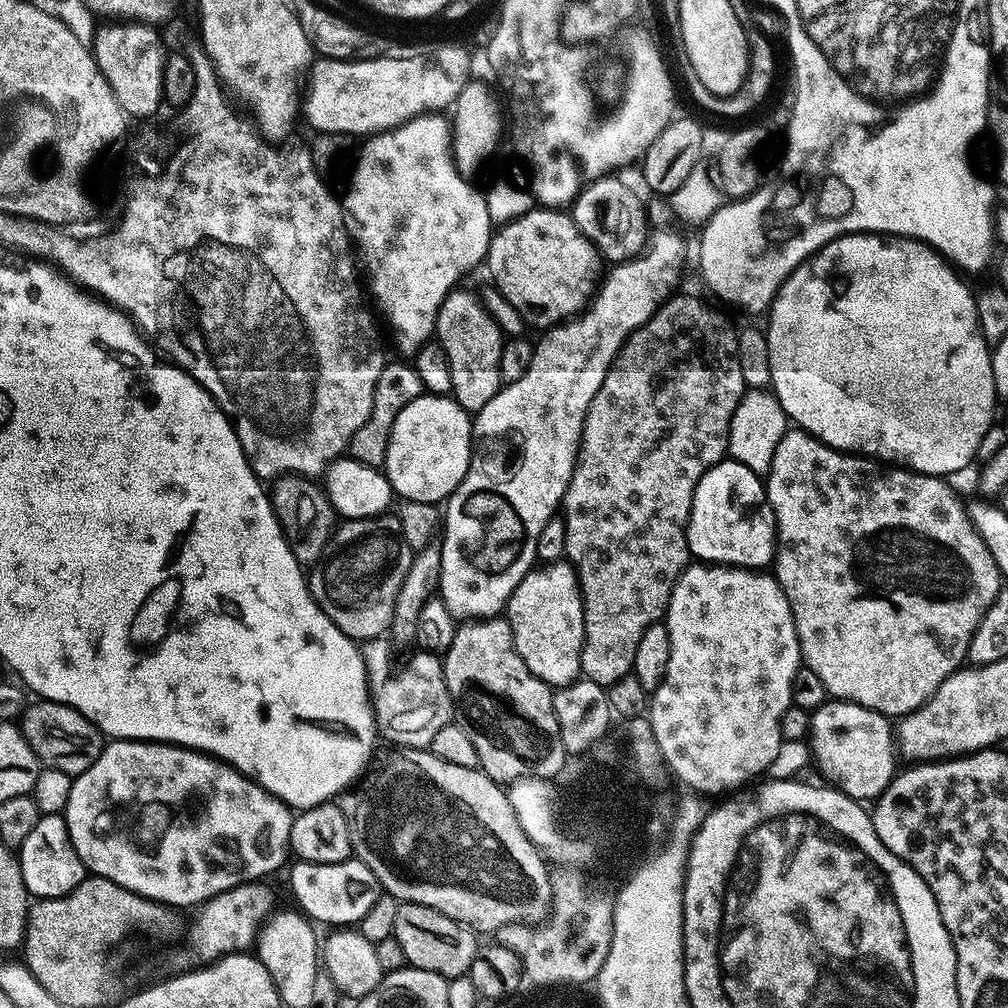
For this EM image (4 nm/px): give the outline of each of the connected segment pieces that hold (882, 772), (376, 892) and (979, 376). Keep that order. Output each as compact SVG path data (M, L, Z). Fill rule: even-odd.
M829 699L811 713L814 767L831 787L845 792L852 800L875 801L888 788L898 771L898 752L894 747L894 728L889 717L852 704L849 700Z
M349 858L342 862L306 862L302 859L295 861L292 873L288 876L288 884L292 887L292 896L297 900L299 911L309 920L320 924L336 924L332 926L356 926L370 906L378 902L382 889L378 878L358 859Z
M853 232L846 236L840 236L836 240L831 240L828 244L814 253L813 256L803 260L798 267L793 270L784 280L784 285L777 292L776 297L772 299L772 307L767 313L768 328L766 327L766 335L768 338L768 349L770 350L770 378L772 379L770 388L778 398L778 402L782 406L782 410L788 415L789 421L795 427L804 429L810 433L816 440L821 440L823 444L828 444L831 448L837 448L839 452L850 452L869 457L873 460L887 462L892 466L909 469L913 472L921 472L927 476L951 477L951 472L960 472L968 463L976 460L976 451L978 446L982 446L982 437L986 435L986 430L990 430L994 421L997 419L995 408L998 403L996 387L994 386L994 370L992 369L992 348L986 342L986 338L980 329L980 319L978 318L978 310L976 309L977 297L972 296L972 292L966 285L960 281L961 273L949 261L945 260L936 249L923 244L921 240L911 240L908 236L890 236L887 234L877 234L875 232Z

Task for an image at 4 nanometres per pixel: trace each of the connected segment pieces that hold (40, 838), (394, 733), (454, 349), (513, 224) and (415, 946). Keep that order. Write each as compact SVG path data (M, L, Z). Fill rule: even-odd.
M41 815L38 826L26 834L26 842L18 849L18 859L22 878L26 882L29 897L49 900L70 894L74 886L84 881L86 869L70 842L68 827L63 815Z
M384 636L370 638L359 645L364 659L364 669L368 675L368 695L372 702L372 714L376 720L376 730L381 737L389 740L389 745L400 748L423 748L431 745L434 734L442 730L442 726L453 723L454 705L452 695L448 693L446 678L444 677L443 659L435 652L423 650L413 651L412 661L395 676L392 673L392 652L388 649L389 641Z
M453 290L436 315L435 343L442 346L450 366L450 382L453 400L468 413L475 414L498 394L502 387L500 378L500 359L504 349L505 333L501 332L498 322L486 311L481 299L472 292Z
M547 206L533 207L532 211L511 220L493 235L488 243L486 269L492 275L491 283L504 295L506 302L518 310L525 325L532 324L539 330L547 330L571 320L588 307L602 280L602 257L599 250L581 234L580 227L572 221L567 211Z
M401 902L392 934L396 937L398 946L402 946L402 954L406 954L411 967L430 970L445 978L466 976L471 973L478 947L477 933L464 924L454 922L454 918L446 918L446 914L430 906Z

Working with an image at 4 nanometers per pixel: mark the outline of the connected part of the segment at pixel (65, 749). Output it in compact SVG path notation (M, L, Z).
M49 700L34 702L22 710L20 725L23 736L40 762L47 768L61 770L73 778L84 773L100 757L104 745L103 733L73 707Z

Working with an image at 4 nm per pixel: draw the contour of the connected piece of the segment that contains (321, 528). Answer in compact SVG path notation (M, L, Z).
M285 474L271 485L270 499L294 558L298 558L302 566L315 564L324 553L324 547L328 545L328 539L334 531L332 504L328 501L323 487L307 476Z

